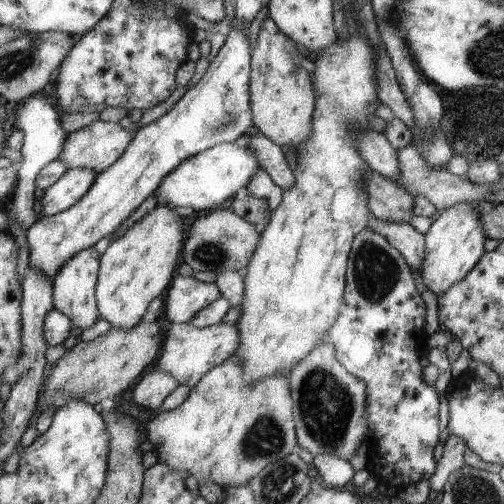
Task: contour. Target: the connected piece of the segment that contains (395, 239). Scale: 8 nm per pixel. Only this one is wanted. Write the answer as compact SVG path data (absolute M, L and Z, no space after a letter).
M374 216L367 226L375 233L387 238L405 257L405 261L419 270L425 257L425 234L414 229L410 223L385 221Z

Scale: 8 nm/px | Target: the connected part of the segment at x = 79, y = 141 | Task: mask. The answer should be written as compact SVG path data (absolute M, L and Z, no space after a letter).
M95 120L83 129L66 135L57 159L63 162L67 169L80 167L93 170L96 174L101 173L124 154L133 140L134 132L136 131L128 132L119 123Z

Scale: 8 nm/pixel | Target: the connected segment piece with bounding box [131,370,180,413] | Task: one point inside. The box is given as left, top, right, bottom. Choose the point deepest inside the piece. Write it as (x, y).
(150, 392)

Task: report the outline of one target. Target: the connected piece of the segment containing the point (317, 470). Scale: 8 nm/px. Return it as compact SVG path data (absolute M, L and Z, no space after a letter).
M335 454L315 456L310 470L314 475L319 475L326 486L333 486L335 489L349 486L356 474L354 467L348 461L336 457Z

